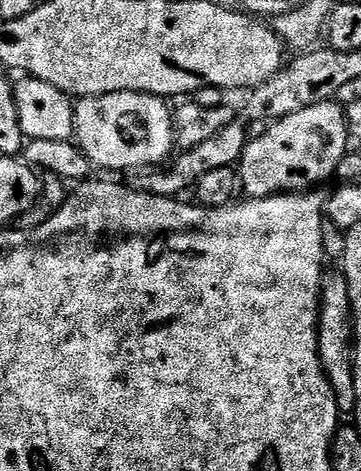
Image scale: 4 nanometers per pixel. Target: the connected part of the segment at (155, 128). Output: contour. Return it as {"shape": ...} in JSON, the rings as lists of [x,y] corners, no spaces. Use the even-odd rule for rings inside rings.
{"shape":[[[147,92],[82,97],[74,105],[79,149],[96,169],[108,168],[111,172],[127,172],[130,168],[151,170],[166,165],[177,148],[173,112],[170,107],[167,109],[167,104],[164,97],[150,96]]]}

